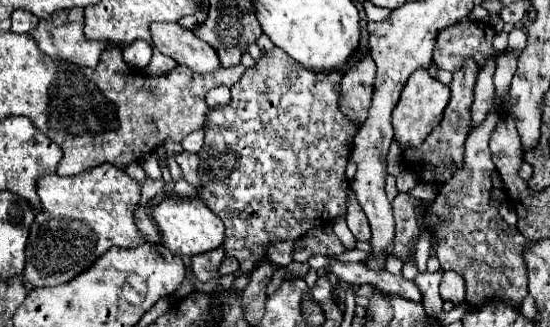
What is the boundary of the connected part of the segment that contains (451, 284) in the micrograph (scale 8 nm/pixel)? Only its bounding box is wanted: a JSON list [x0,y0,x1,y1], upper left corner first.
[441,271,465,305]

